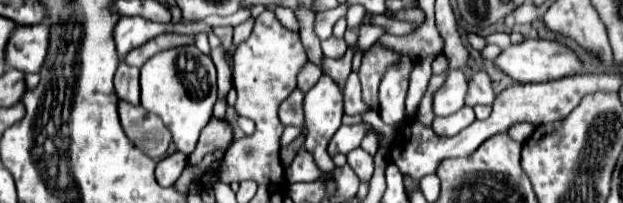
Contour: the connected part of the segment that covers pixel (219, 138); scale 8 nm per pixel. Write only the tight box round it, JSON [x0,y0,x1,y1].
[189,119,233,163]

